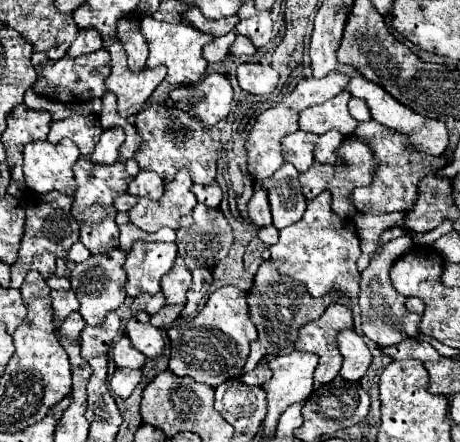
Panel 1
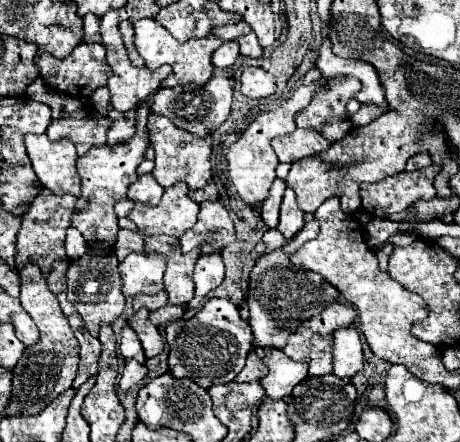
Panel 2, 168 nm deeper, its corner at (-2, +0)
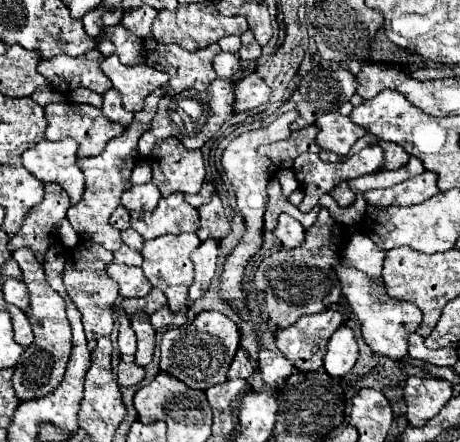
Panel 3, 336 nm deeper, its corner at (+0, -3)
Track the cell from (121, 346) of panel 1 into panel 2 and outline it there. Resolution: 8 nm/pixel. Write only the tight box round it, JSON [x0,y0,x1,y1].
[120,325,146,363]

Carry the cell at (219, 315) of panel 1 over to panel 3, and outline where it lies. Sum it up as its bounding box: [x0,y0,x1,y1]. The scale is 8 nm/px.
[160,312,240,390]

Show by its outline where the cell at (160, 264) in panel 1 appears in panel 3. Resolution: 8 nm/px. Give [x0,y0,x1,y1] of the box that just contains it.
[106,264,152,298]

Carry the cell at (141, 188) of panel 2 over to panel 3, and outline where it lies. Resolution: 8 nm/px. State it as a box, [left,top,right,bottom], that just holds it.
[122,182,160,212]

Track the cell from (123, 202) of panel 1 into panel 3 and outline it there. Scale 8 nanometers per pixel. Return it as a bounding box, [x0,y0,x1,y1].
[110,208,130,230]

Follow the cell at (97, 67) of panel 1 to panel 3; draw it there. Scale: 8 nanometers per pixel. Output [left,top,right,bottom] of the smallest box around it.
[38,50,112,96]

